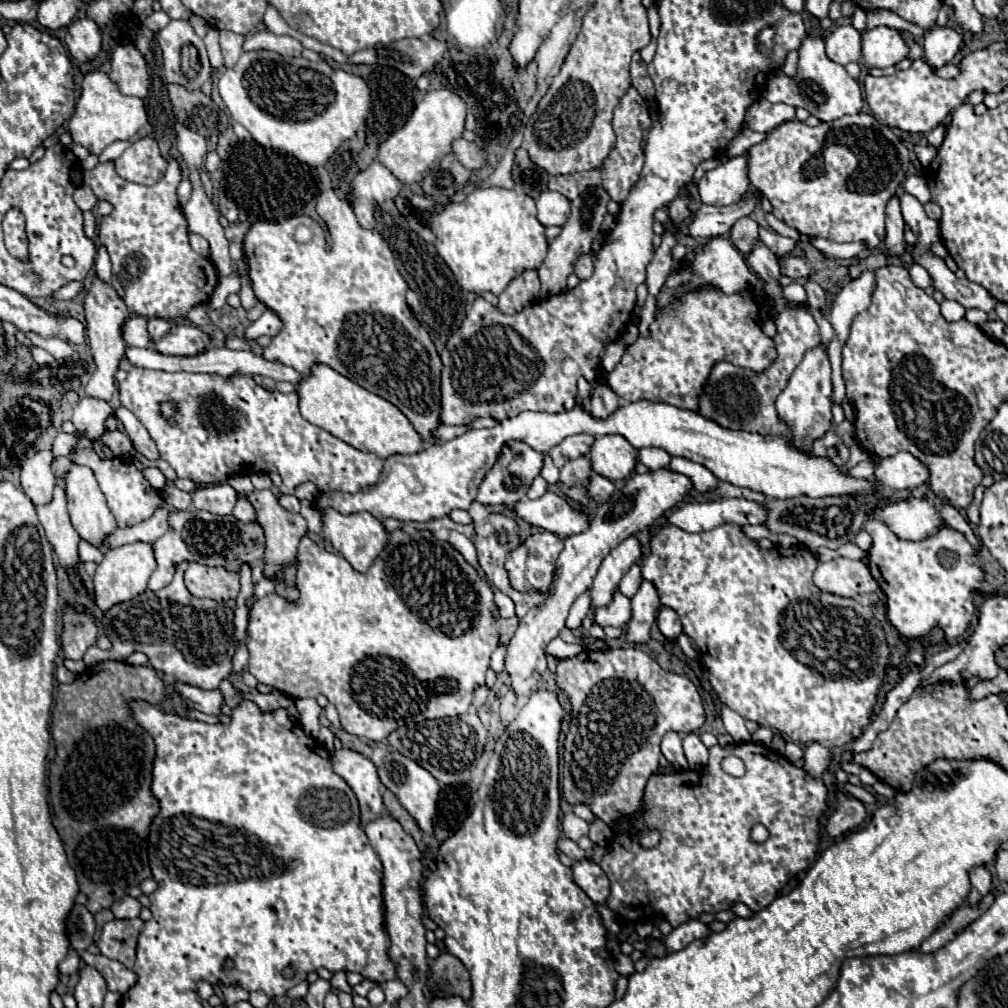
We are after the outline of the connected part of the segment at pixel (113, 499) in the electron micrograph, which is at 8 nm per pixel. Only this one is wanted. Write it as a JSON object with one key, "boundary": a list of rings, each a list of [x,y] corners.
{"boundary":[[[74,430],[74,436],[78,440],[70,452],[70,458],[72,458],[72,462],[88,466],[94,472],[94,476],[100,484],[100,490],[106,496],[108,508],[112,510],[120,528],[128,528],[128,526],[134,526],[134,524],[150,518],[154,514],[154,510],[164,504],[160,490],[156,490],[148,484],[148,480],[142,476],[142,472],[134,466],[134,462],[130,458],[100,458],[92,448],[92,440],[84,432]]]}

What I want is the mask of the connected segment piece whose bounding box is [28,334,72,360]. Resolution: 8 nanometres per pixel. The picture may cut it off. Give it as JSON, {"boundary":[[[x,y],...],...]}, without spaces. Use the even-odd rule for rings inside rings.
{"boundary":[[[28,334],[28,338],[32,340],[34,346],[44,348],[46,352],[50,352],[56,360],[66,360],[72,356],[72,346],[60,338],[42,338],[38,334]]]}

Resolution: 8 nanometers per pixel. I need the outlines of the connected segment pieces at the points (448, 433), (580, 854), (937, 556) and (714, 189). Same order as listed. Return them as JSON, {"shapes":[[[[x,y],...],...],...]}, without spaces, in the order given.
{"shapes":[[[[440,424],[434,432],[432,432],[432,436],[436,438],[436,440],[440,440],[440,442],[446,442],[446,440],[450,440],[450,438],[456,438],[458,434],[464,434],[468,430],[468,426],[446,426],[446,424]]],[[[560,838],[556,844],[557,847],[560,848],[564,854],[568,854],[570,858],[576,858],[576,860],[586,858],[586,852],[584,852],[582,848],[578,848],[578,844],[576,844],[576,842],[570,842],[568,838]]],[[[876,518],[868,520],[864,530],[874,540],[868,568],[888,598],[888,620],[896,630],[916,640],[926,636],[934,626],[940,626],[948,642],[958,640],[974,618],[974,590],[982,588],[984,580],[978,556],[964,534],[944,524],[936,534],[924,540],[902,540],[886,522]]],[[[748,152],[732,158],[728,164],[708,170],[698,182],[698,194],[702,204],[730,206],[738,202],[750,190],[750,182],[746,178],[746,166],[748,166]]]]}

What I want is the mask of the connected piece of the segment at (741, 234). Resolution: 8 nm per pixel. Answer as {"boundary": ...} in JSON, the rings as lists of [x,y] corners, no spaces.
{"boundary":[[[740,218],[730,230],[730,240],[742,254],[750,252],[754,238],[758,238],[758,224],[752,218]]]}

